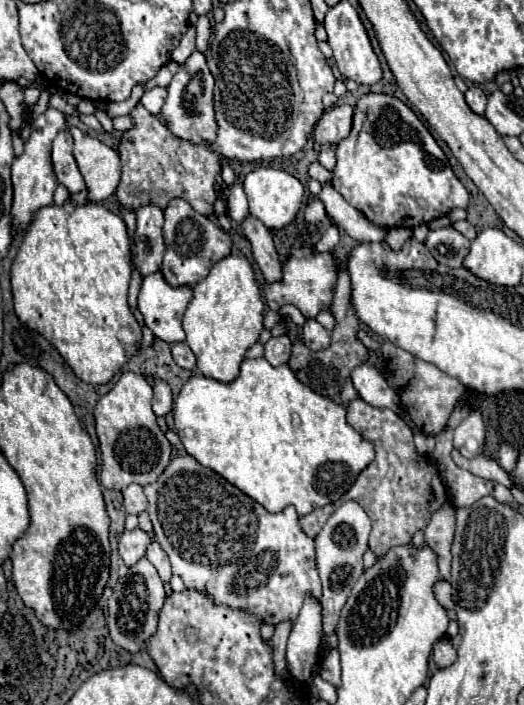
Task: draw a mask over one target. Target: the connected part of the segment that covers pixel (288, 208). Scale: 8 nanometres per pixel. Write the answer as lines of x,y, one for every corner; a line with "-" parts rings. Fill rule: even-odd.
256,168
246,176
244,190
250,202
250,214
258,218
270,230
280,230
288,226
298,216
300,208
304,206
304,184
296,176
284,170

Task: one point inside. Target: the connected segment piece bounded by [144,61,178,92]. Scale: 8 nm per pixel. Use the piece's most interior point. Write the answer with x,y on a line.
166,73

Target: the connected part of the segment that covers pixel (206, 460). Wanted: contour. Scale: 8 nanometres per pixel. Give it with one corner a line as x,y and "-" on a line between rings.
244,358
240,374
230,384
196,374
182,386
172,406
174,428
186,452
204,468
214,470
268,512
294,506
298,516
338,502
358,474
374,460
374,444
364,440
348,422
346,408
304,386
288,364
272,366
266,358

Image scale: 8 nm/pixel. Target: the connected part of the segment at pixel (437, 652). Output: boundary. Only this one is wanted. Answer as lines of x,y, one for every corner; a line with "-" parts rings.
442,638
434,644
434,652
432,652
432,658
436,662
438,668
448,668
454,660
456,660
456,652
454,652
454,646
450,644
448,638

